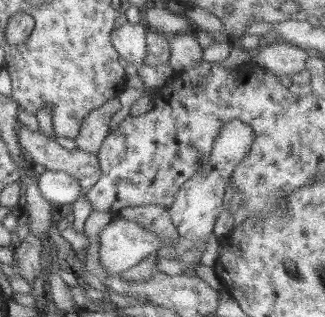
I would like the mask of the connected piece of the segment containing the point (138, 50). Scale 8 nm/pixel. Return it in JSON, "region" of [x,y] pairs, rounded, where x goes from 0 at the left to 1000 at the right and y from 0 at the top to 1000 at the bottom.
{"region":[[[388,69],[369,85],[345,91],[342,136],[357,161],[394,199],[434,215],[449,180],[452,104],[458,88],[440,73]]]}

